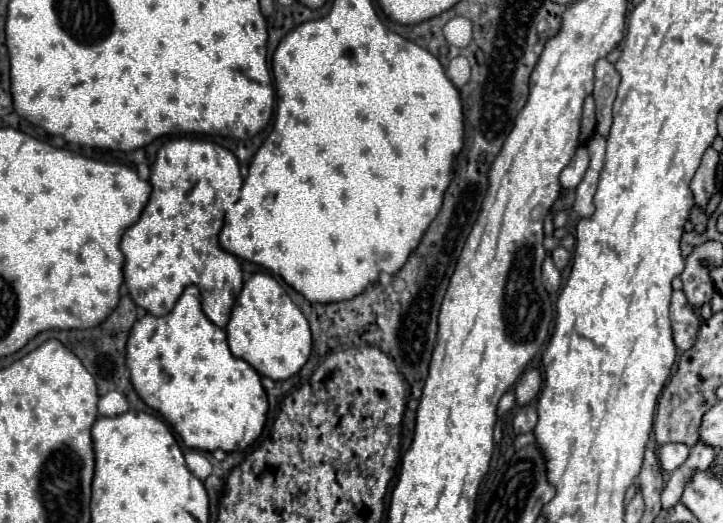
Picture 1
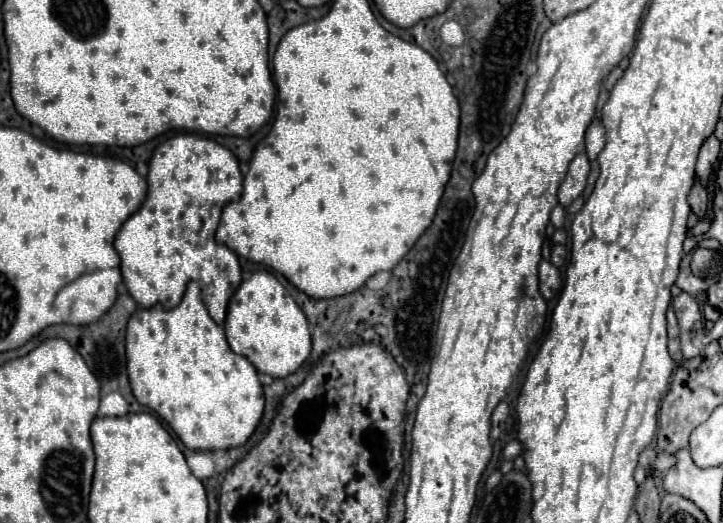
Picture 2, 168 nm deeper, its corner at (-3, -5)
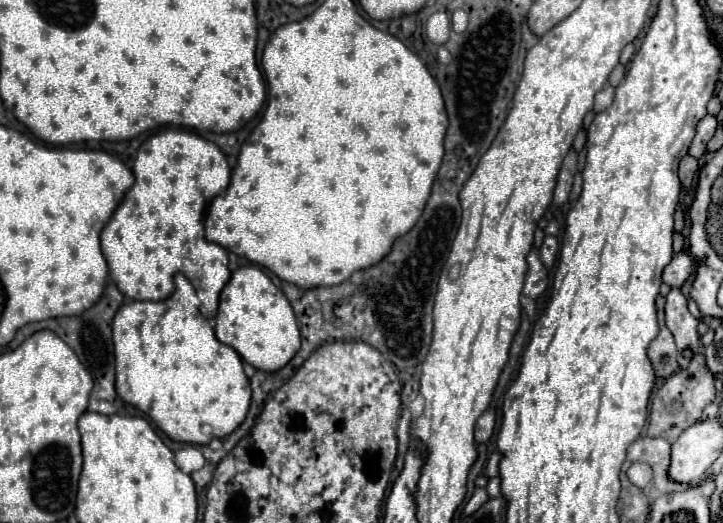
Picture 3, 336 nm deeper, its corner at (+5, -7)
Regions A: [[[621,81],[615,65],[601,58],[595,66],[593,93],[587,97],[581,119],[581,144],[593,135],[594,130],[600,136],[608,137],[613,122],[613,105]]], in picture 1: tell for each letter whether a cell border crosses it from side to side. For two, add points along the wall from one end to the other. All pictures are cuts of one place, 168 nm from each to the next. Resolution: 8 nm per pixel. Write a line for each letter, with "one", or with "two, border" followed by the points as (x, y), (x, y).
A: two, border (591, 95), (594, 102), (595, 129)

